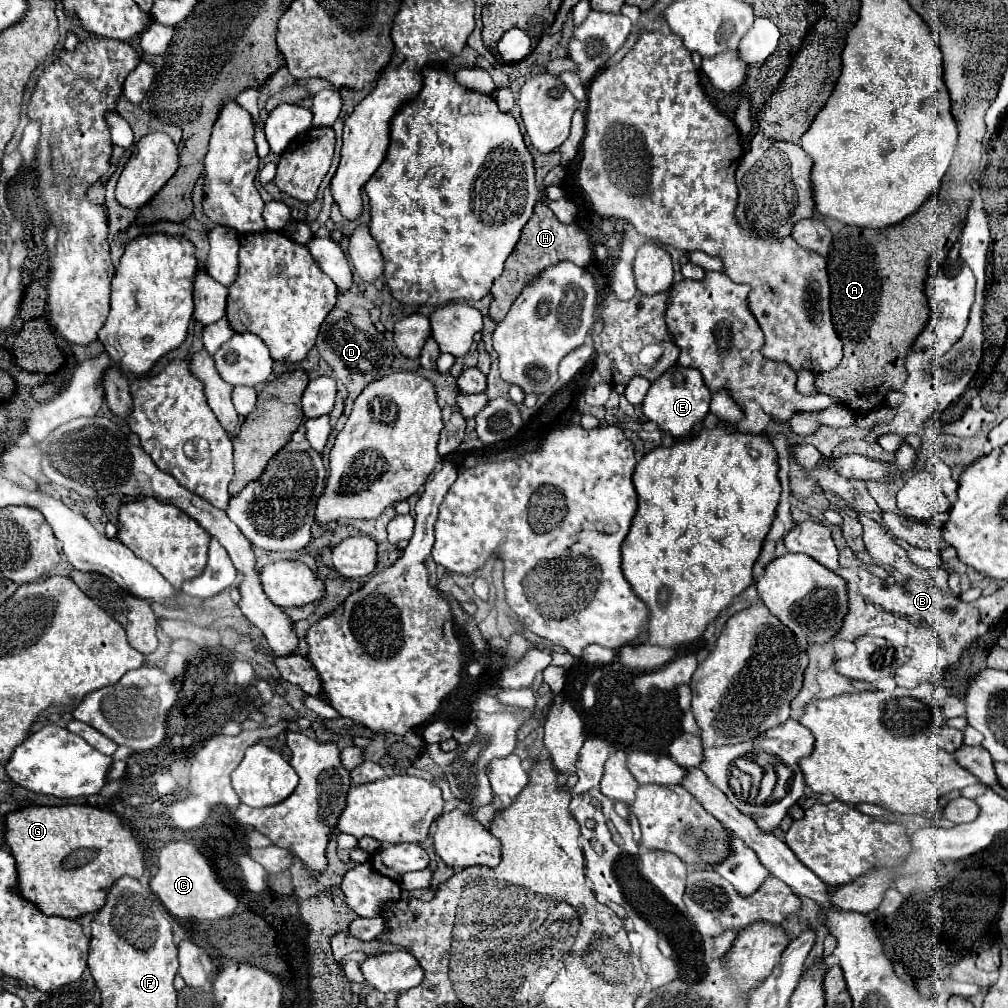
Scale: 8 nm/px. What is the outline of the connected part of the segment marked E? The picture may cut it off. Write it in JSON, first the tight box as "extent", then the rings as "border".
{"extent":[641,364,711,438],"border":[[[673,364],[659,380],[651,384],[645,400],[641,402],[641,410],[661,430],[679,438],[679,436],[689,436],[691,430],[697,424],[701,424],[701,420],[709,412],[709,400],[711,392],[703,382],[701,372],[697,372],[697,368],[685,368],[681,364]]]}

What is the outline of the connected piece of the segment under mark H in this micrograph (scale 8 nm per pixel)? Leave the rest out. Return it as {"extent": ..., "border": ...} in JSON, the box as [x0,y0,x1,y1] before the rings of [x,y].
{"extent":[489,204,591,322],"border":[[[537,204],[531,220],[525,224],[519,244],[517,248],[511,252],[509,256],[509,264],[505,268],[505,272],[493,282],[491,286],[491,306],[489,306],[489,316],[499,322],[503,320],[503,316],[507,314],[507,310],[511,308],[513,300],[521,294],[521,288],[541,270],[547,268],[553,262],[561,262],[561,260],[569,260],[575,262],[577,266],[585,266],[591,260],[591,246],[589,246],[589,238],[587,234],[577,226],[577,224],[563,224],[555,218],[555,214],[543,206]]]}

